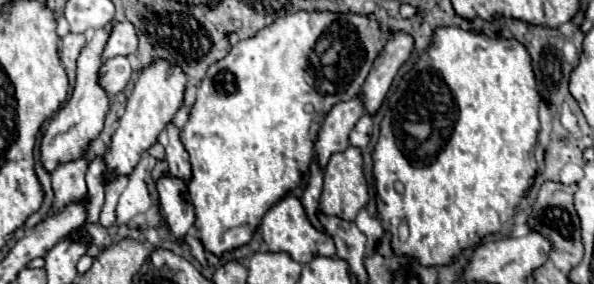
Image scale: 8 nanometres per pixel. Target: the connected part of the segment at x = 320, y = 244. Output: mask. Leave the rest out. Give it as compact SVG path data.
M287 196L287 198L279 200L277 204L273 204L271 210L263 216L261 232L263 232L263 240L269 250L287 252L287 254L291 254L291 258L295 258L295 262L301 262L301 264L311 262L311 258L315 258L315 256L335 256L333 238L325 232L319 232L309 222L305 208L297 196Z

